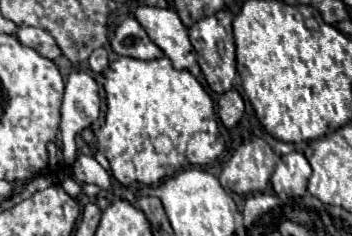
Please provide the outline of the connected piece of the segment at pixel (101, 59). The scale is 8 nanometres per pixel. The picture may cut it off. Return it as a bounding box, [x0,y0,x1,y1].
[90,48,110,72]

